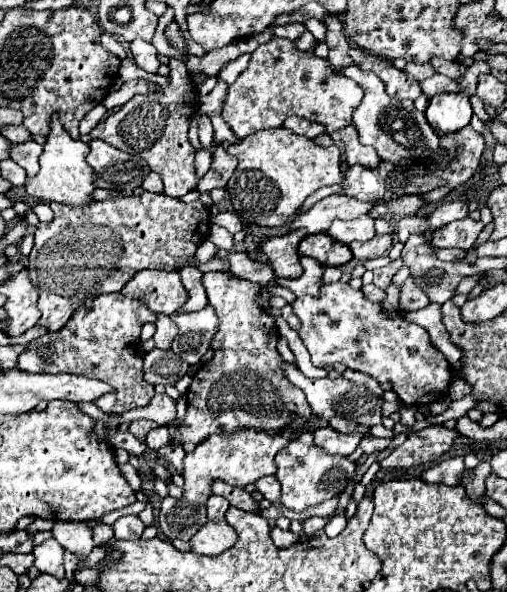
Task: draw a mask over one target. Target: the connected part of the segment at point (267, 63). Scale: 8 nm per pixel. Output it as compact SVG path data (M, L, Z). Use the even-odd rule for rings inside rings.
M272 38L252 52L248 68L228 86L222 118L238 140L262 128L280 128L292 114L318 122L326 128L326 134L332 134L352 124L358 102L362 102L362 88L354 80L336 74L328 60L298 50L286 38Z

